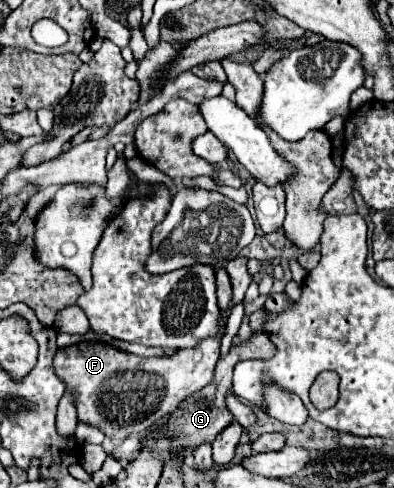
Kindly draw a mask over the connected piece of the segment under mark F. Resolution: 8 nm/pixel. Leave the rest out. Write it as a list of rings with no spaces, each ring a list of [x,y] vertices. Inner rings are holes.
[[[206,337],[194,349],[182,349],[174,357],[144,359],[114,349],[106,343],[78,343],[58,349],[54,371],[72,391],[80,423],[98,427],[110,439],[126,439],[132,433],[150,429],[158,419],[166,417],[190,393],[214,381],[214,367],[220,359],[220,337]]]

